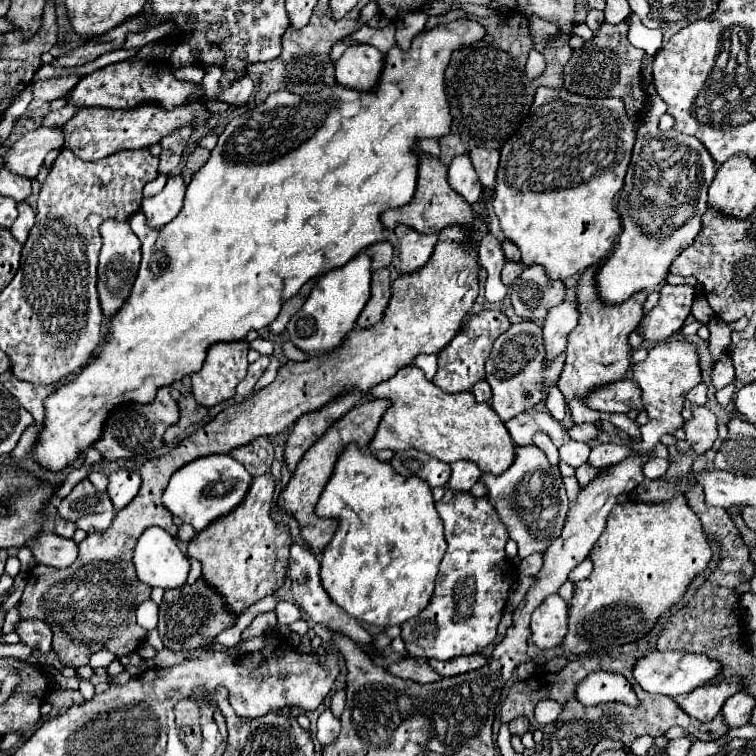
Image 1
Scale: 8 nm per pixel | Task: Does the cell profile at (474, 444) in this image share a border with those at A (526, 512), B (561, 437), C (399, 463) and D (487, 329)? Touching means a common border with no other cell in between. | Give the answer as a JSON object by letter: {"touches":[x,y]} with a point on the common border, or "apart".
{"A":{"touches":[506,469]},"B":{"touches":[509,435]},"C":{"touches":[425,453]},"D":{"touches":[448,392]}}

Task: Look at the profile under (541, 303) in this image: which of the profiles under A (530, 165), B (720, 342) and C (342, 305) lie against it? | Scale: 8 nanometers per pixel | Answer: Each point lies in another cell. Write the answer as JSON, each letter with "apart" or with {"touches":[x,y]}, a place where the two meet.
{"A":{"touches":[544,272]},"B":"apart","C":"apart"}

